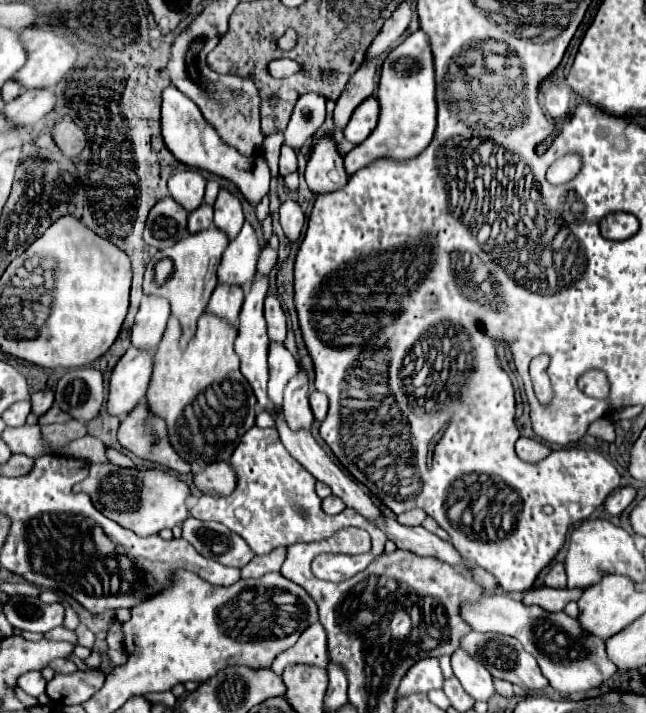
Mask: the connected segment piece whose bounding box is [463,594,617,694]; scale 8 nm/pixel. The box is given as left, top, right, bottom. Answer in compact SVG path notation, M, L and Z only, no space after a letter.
M493 594L483 596L477 604L463 604L463 616L465 622L469 622L471 628L477 632L495 632L517 638L523 644L523 648L535 656L543 676L549 680L553 690L561 694L597 688L617 672L617 666L609 662L605 654L605 642L585 632L583 646L583 628L565 612L551 614L539 606L525 606L523 602Z

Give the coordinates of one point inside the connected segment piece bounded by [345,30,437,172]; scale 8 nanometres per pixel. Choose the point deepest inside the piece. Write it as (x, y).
(406, 92)

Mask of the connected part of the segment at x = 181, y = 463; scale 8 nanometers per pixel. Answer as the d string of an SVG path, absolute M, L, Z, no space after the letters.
M139 404L119 426L117 432L119 444L133 452L135 456L167 466L179 474L191 472L191 466L173 452L169 440L167 440L167 428L165 422L157 416L153 416L147 410L147 404Z

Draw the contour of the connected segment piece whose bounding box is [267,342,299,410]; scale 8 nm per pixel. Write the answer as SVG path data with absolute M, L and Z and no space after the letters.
M277 342L269 344L269 386L267 394L275 410L281 410L283 404L283 388L291 376L299 372L299 364L293 354Z

